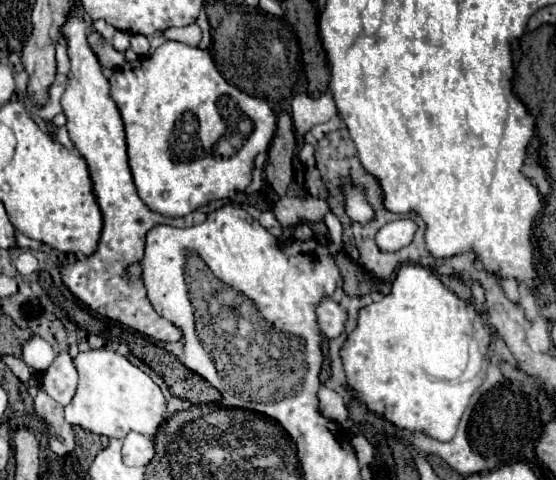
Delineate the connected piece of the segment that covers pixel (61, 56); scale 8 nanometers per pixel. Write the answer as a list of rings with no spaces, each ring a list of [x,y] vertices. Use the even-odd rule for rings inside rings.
[[[60,39],[58,47],[56,47],[56,61],[58,61],[58,73],[68,75],[70,73],[70,59],[68,59],[68,51],[66,51],[66,41]]]

